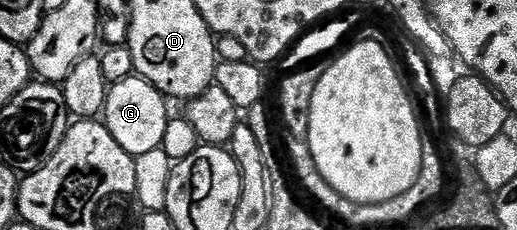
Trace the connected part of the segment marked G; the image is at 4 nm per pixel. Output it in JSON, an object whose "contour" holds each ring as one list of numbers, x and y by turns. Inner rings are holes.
{"contour":[[133,73,109,84,106,93,104,122,108,133,116,137,120,149,135,157,144,153,152,153,152,149,162,146,164,129,168,129,168,121,172,118,171,104,167,96,154,83,150,83,143,75]]}

